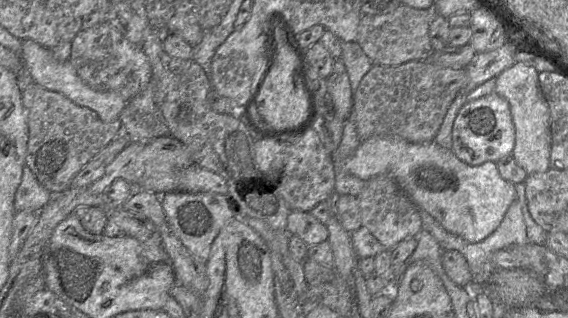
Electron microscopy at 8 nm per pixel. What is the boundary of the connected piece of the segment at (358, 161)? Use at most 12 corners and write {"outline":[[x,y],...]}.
{"outline":[[373,136],[345,168],[390,176],[421,211],[472,243],[517,201],[496,162],[435,141]]}

